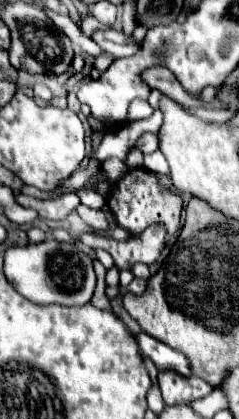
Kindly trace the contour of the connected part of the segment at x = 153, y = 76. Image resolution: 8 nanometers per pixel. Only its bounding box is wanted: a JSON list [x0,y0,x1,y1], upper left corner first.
[142,69,200,107]

